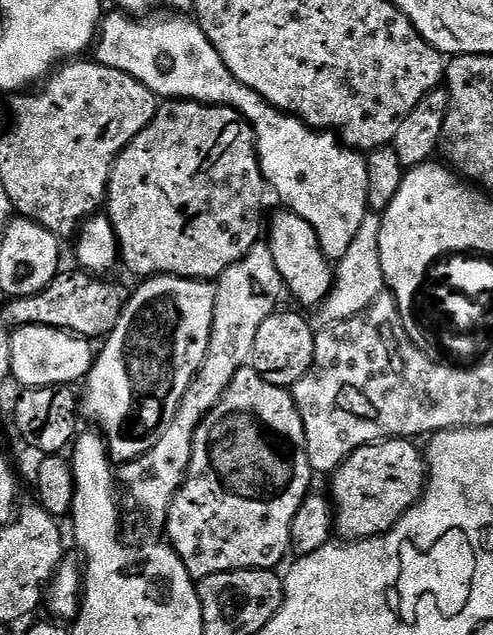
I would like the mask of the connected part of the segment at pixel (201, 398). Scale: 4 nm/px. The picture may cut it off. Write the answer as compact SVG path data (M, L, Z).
M266 243L254 245L252 251L240 259L240 263L232 263L228 271L217 277L212 335L206 358L192 379L176 415L168 423L170 437L164 438L159 445L151 444L145 455L125 466L130 493L152 524L165 526L170 505L190 469L194 436L200 423L210 414L212 407L220 403L224 391L228 391L239 371L251 364L256 347L256 331L260 331L260 323L264 323L264 319L268 319L279 308L278 300L281 297L284 297L282 276L280 271L276 271L276 259L272 259L272 251Z

